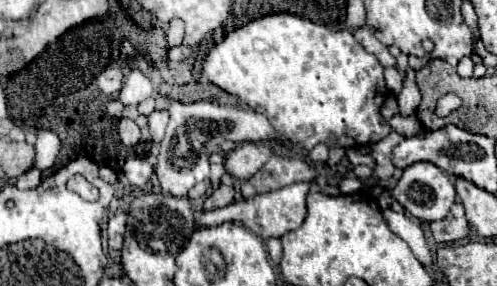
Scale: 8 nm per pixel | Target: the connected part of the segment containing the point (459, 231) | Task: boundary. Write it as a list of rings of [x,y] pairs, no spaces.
[[[459,202],[453,204],[447,218],[443,218],[439,222],[431,222],[431,232],[433,232],[433,238],[443,244],[465,238],[469,234],[469,222],[463,214],[463,206]]]

